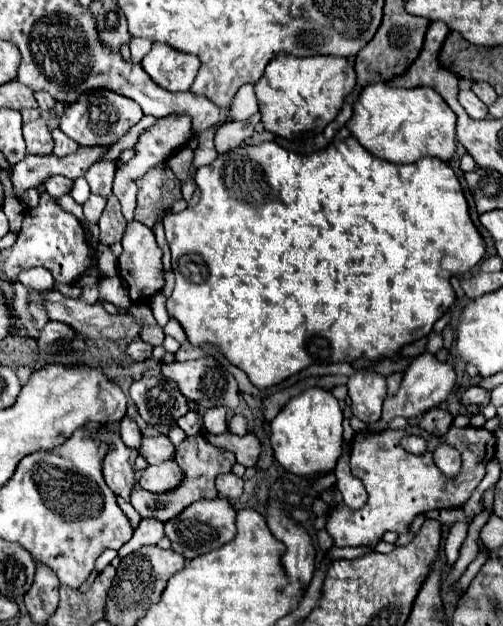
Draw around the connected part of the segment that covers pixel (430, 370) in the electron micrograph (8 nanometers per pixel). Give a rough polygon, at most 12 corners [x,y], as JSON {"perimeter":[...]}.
{"perimeter":[[430,352],[406,368],[386,396],[384,430],[396,416],[416,418],[450,396],[456,372]]}

